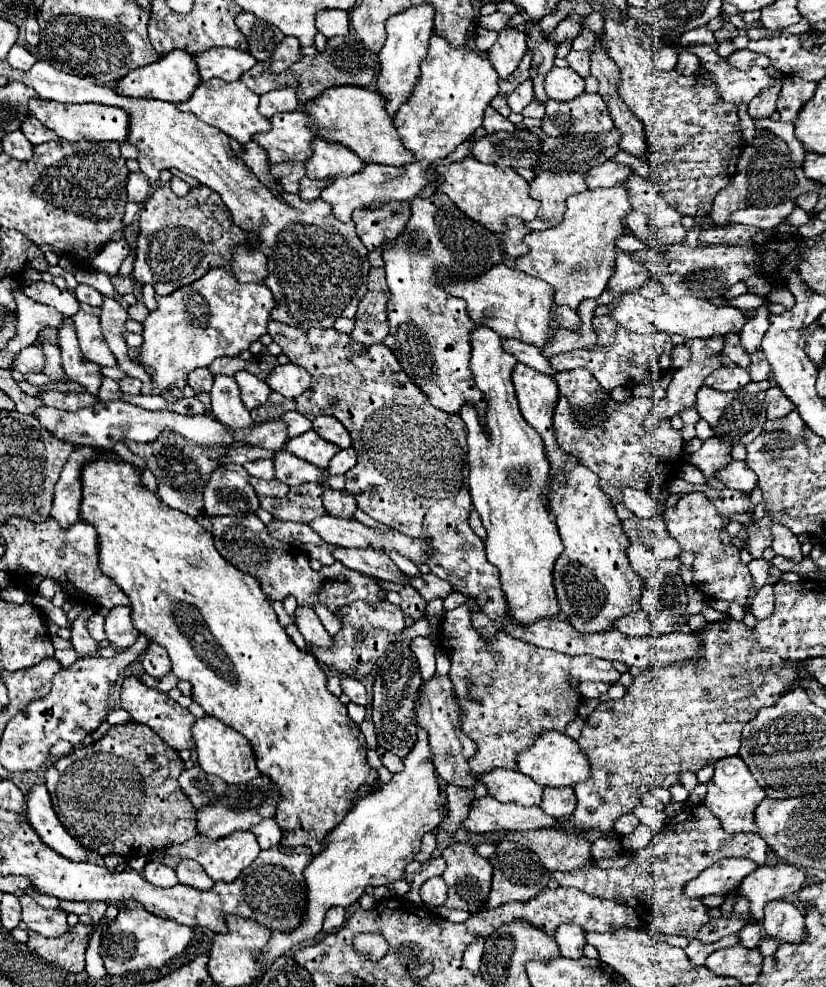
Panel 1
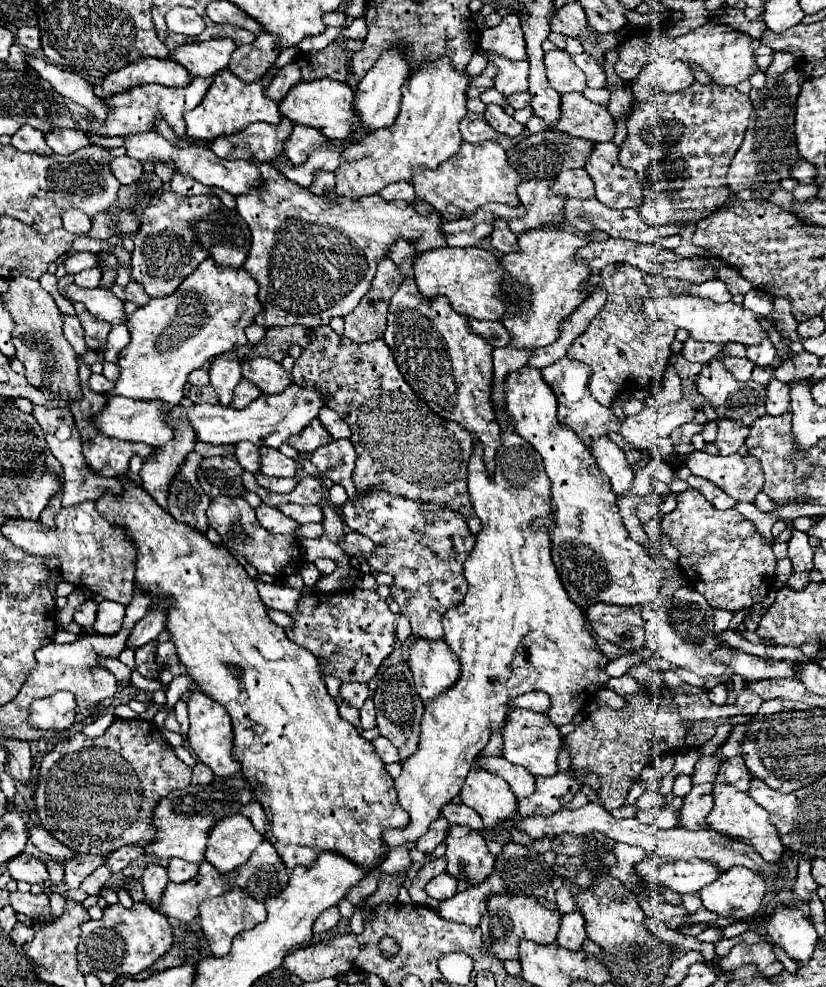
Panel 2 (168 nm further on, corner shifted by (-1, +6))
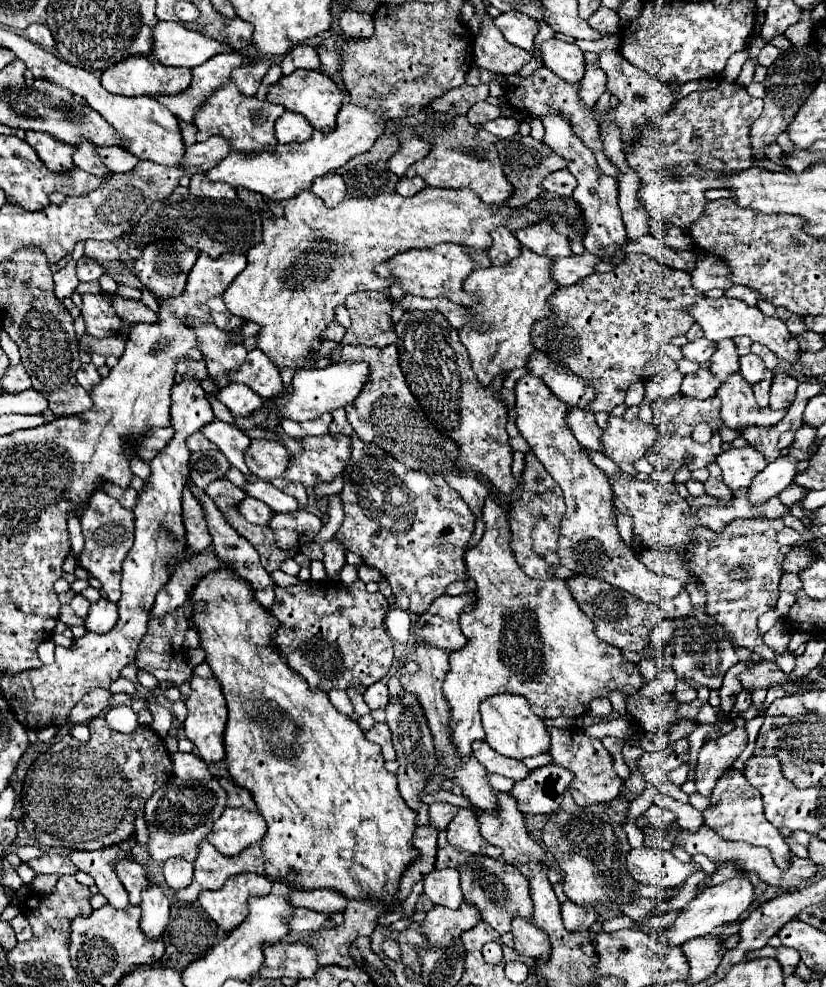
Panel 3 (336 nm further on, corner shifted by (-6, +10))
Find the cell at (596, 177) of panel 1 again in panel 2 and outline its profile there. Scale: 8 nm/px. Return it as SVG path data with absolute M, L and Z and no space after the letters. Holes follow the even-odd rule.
M569 169L557 175L553 191L561 191L575 199L591 199L595 197L595 183L585 169Z

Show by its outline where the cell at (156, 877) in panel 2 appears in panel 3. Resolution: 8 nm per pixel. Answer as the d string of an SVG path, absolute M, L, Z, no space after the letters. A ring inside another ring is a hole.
M152 883L142 893L142 915L140 915L140 929L148 939L162 939L162 933L168 925L170 915L170 901L164 889L156 883Z

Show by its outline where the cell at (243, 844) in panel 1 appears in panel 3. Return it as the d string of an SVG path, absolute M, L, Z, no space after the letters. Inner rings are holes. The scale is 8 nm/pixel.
M226 807L220 819L214 823L208 841L222 855L238 855L246 847L260 843L266 833L266 823L260 813L248 811L244 807Z

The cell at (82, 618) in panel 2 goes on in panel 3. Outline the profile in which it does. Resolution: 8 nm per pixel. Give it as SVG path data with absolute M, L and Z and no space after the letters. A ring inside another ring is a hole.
M76 593L74 599L70 601L70 607L76 611L76 615L80 615L80 617L84 619L84 615L88 615L88 607L90 607L90 603L88 603L80 593Z

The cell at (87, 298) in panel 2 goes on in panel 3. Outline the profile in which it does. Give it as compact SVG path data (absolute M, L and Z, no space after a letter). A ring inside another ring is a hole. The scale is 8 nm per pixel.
M112 295L112 305L116 307L120 319L126 323L158 323L158 315L150 311L142 301L128 301L118 295Z

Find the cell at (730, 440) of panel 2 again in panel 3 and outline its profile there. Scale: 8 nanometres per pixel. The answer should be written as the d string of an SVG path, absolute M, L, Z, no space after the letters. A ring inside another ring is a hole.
M740 373L730 375L716 391L716 395L722 401L722 409L720 409L720 417L722 421L732 427L738 429L740 433L748 427L748 425L758 425L758 427L772 427L774 423L778 423L784 415L786 409L780 411L772 411L772 409L758 409L756 401L754 401L754 393L752 385L750 385Z

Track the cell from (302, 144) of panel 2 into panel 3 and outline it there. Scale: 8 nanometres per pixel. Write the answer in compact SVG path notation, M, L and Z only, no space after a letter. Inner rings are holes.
M284 111L284 115L280 115L276 119L276 139L278 143L290 143L290 141L308 141L312 137L312 125L304 119L304 115L300 113L292 113L292 111Z

